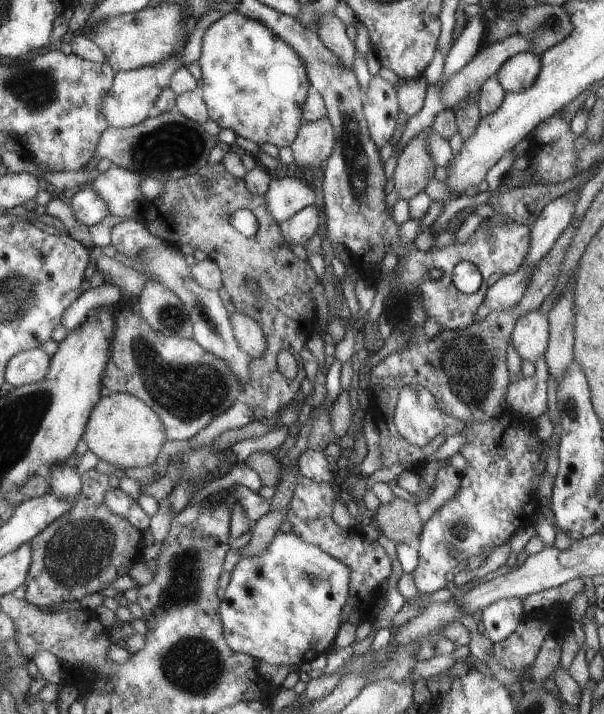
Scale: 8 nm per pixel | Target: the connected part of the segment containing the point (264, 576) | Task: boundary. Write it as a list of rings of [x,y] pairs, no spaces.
[[[278,530],[275,539],[266,547],[266,550],[257,557],[242,557],[231,572],[231,579],[225,588],[225,596],[222,604],[222,616],[224,623],[224,632],[226,633],[227,643],[231,645],[236,652],[248,653],[258,660],[264,660],[276,666],[300,666],[303,663],[309,664],[322,652],[334,644],[336,632],[339,631],[340,622],[343,619],[343,612],[350,599],[351,568],[343,561],[333,557],[331,553],[321,549],[318,545],[311,545],[302,540],[295,534],[282,534]]]

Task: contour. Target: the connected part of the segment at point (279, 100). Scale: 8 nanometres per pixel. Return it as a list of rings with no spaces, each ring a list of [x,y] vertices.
[[[236,10],[226,13],[206,30],[199,65],[203,80],[199,92],[209,108],[209,118],[221,129],[233,130],[236,137],[249,138],[259,145],[269,142],[279,149],[295,142],[300,127],[306,123],[303,119],[303,104],[311,92],[310,77],[295,48],[276,37],[267,24],[245,17]]]

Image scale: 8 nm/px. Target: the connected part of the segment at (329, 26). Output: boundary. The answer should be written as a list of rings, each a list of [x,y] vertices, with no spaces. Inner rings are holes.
[[[326,13],[317,26],[317,35],[344,65],[352,68],[355,45],[348,39],[346,27],[337,15]]]

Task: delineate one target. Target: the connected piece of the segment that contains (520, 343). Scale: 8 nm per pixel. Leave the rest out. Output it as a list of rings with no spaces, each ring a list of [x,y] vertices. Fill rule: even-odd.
[[[539,308],[524,313],[515,324],[511,340],[518,354],[534,364],[540,355],[545,354],[549,341],[549,317]]]

